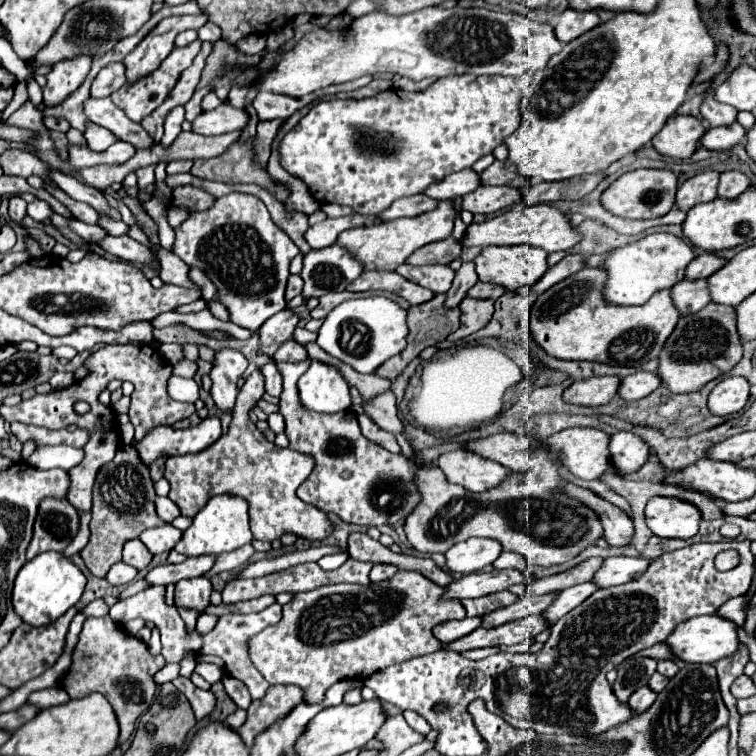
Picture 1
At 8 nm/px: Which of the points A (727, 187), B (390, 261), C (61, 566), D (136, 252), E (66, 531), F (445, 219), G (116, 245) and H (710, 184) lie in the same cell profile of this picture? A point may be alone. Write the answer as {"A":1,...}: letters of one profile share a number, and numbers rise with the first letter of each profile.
{"A":1,"B":2,"C":3,"D":4,"E":5,"F":2,"G":4,"H":6}

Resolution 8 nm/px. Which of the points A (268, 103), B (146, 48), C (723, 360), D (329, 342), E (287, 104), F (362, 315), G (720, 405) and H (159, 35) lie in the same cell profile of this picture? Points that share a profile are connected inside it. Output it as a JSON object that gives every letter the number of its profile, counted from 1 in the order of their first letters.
{"A":1,"B":2,"C":3,"D":4,"E":1,"F":4,"G":5,"H":2}

